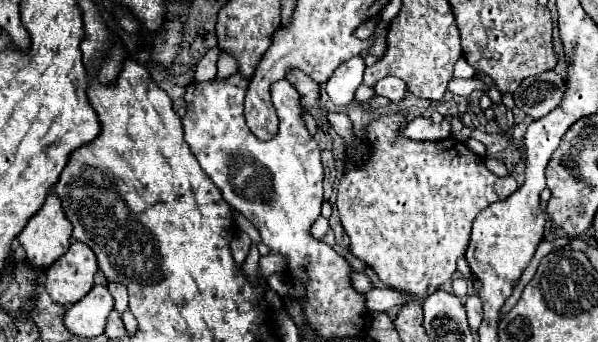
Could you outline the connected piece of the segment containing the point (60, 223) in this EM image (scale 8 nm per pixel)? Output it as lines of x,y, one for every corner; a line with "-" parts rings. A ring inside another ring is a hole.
50,193
44,205
30,217
22,233
20,245
26,249
28,261
34,265
50,267
70,247
72,223
66,219
62,201

